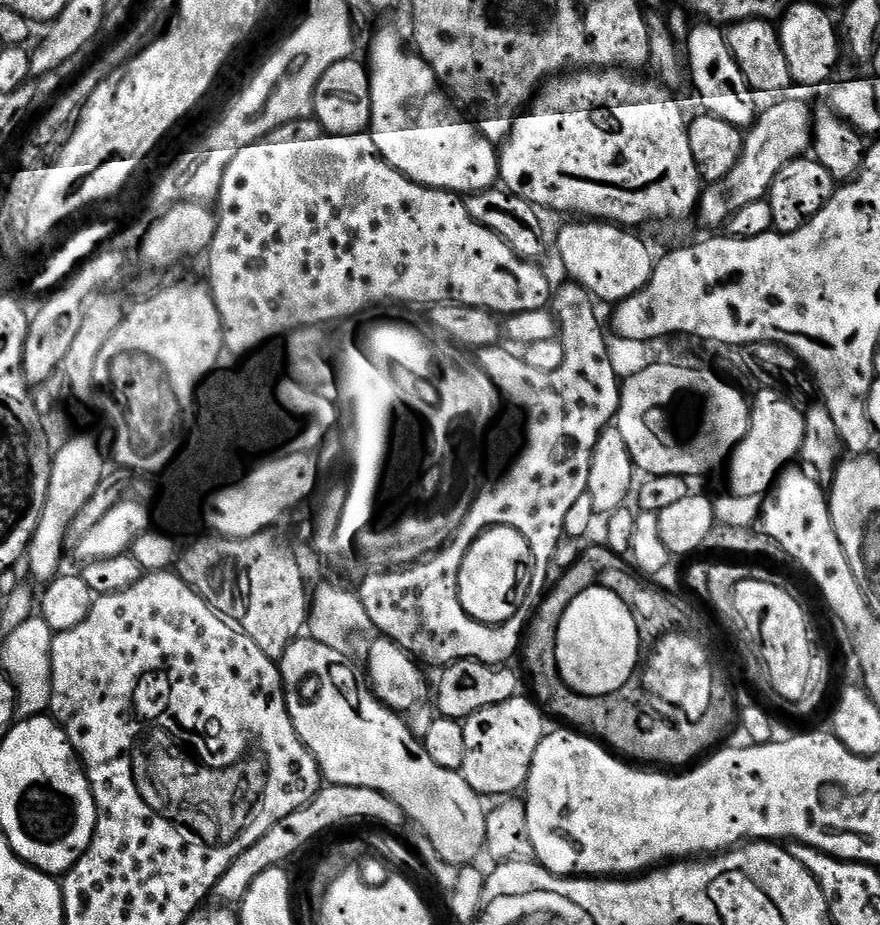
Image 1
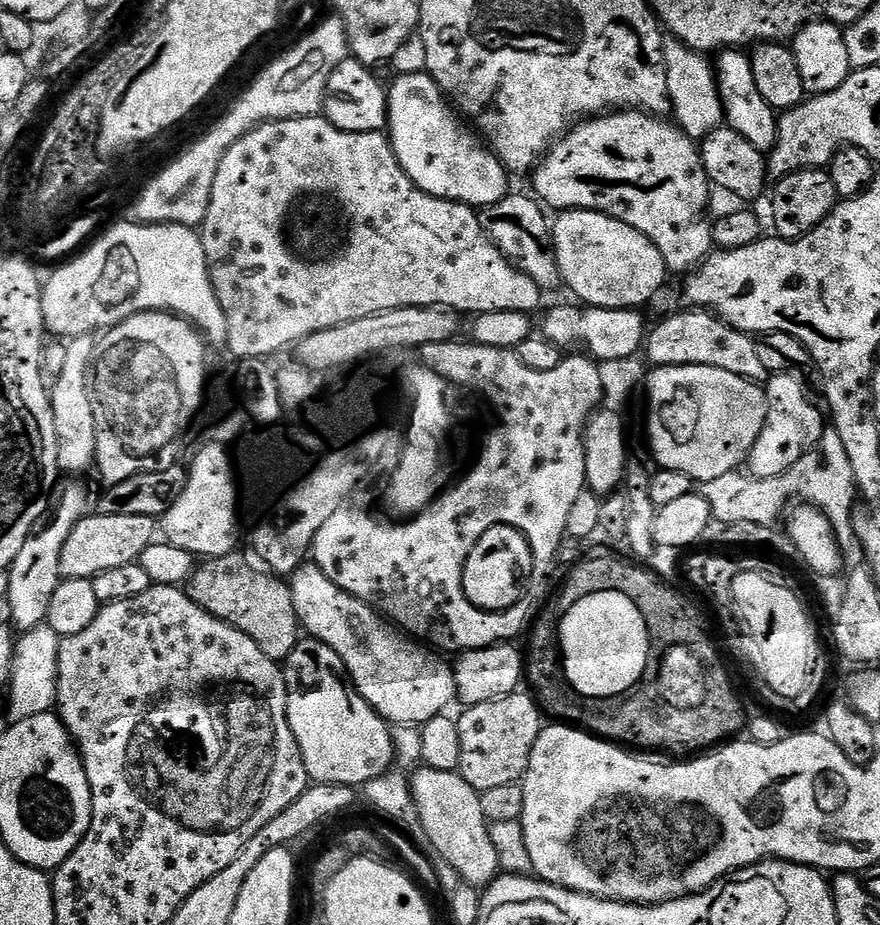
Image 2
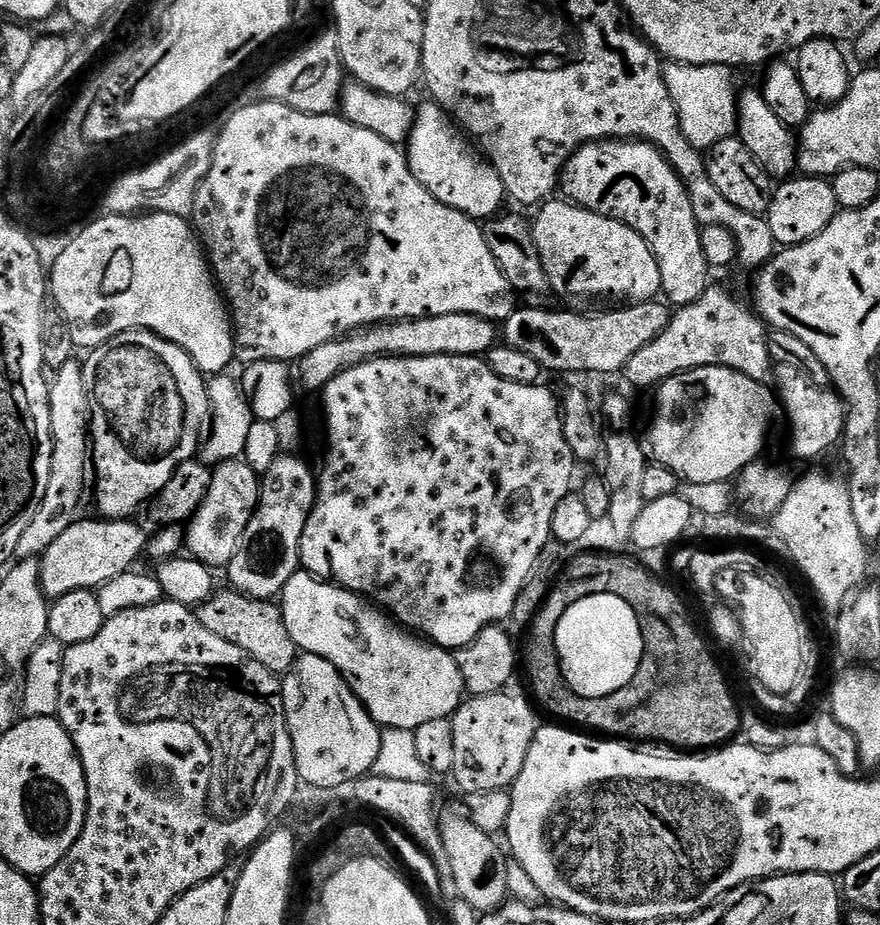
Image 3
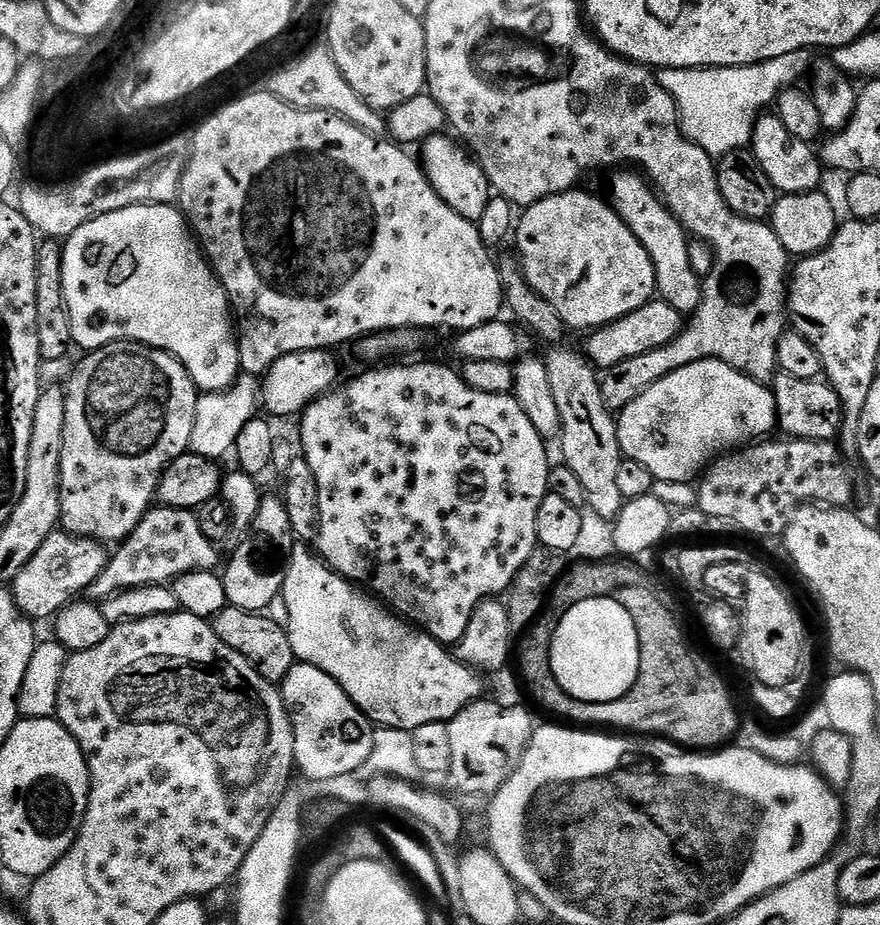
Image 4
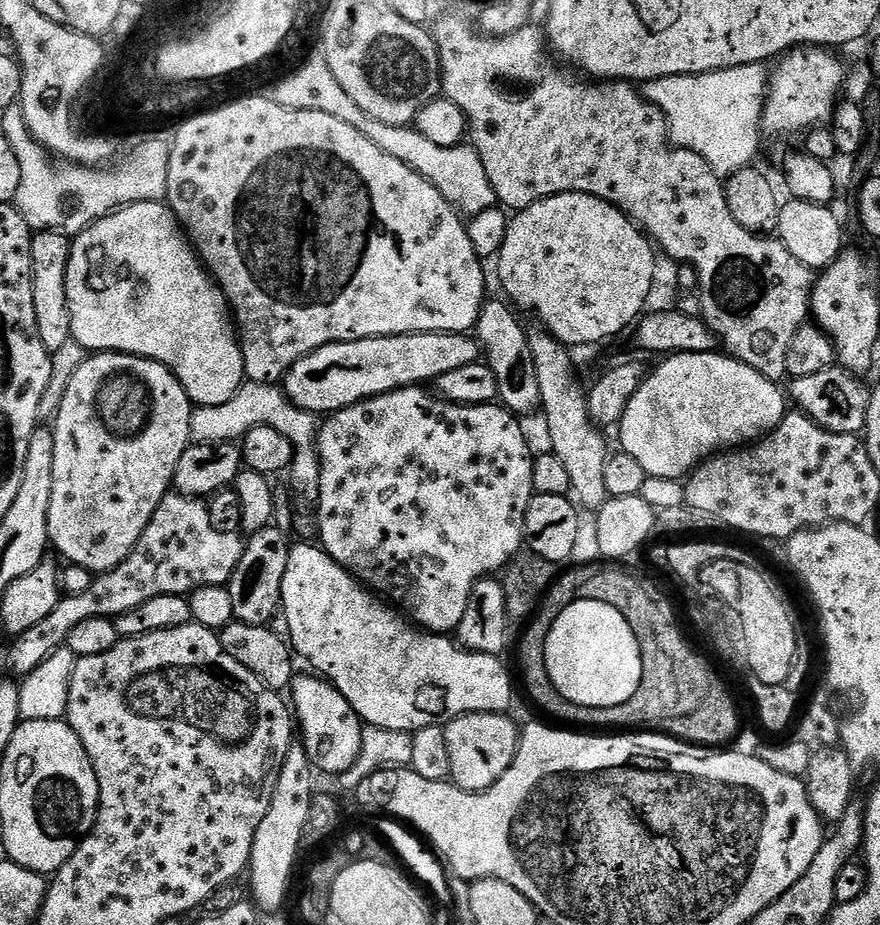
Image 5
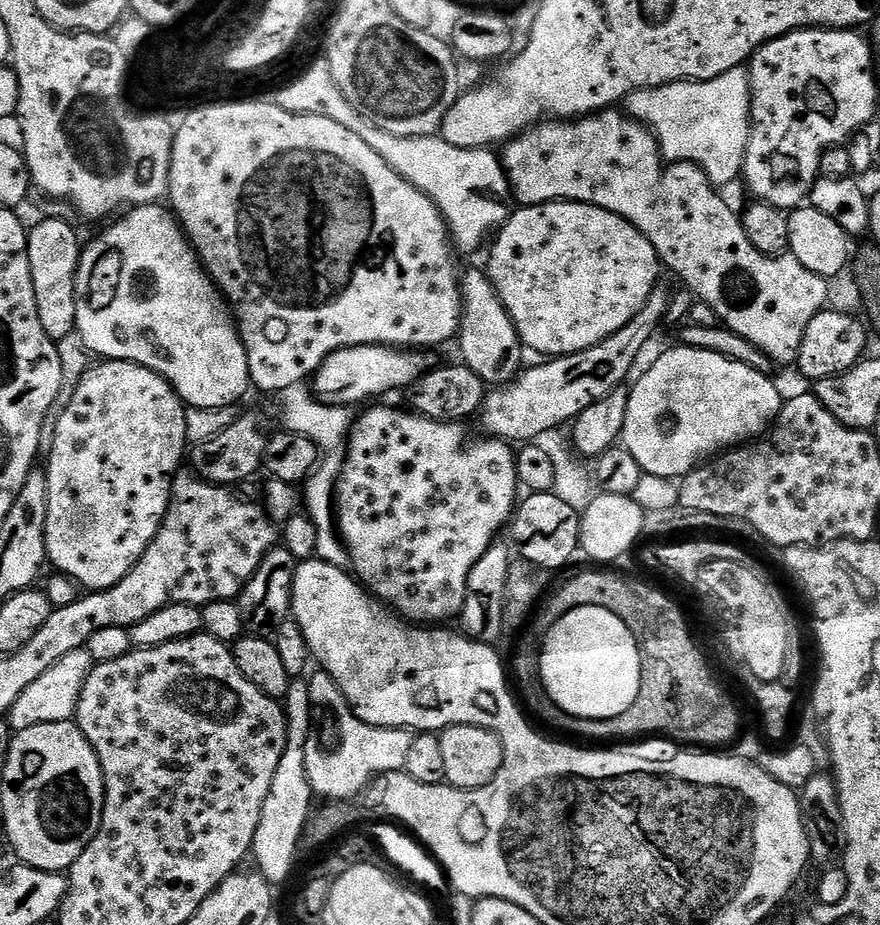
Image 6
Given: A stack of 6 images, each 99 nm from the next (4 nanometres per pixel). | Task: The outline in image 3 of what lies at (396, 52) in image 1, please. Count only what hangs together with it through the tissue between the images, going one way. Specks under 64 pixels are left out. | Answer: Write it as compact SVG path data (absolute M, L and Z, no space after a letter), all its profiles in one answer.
M427 103L416 108L416 124L408 135L406 145L408 165L414 178L418 178L418 182L422 182L422 186L426 186L426 190L438 198L438 202L477 222L487 221L506 204L506 193L502 178L498 178L498 170L494 170L494 166L484 159L473 141L439 104Z

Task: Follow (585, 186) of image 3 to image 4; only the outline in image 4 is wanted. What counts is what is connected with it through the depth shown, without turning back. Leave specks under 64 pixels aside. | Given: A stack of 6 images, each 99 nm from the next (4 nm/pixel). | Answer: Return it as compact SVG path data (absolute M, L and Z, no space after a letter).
M616 170L611 176L608 192L612 195L610 197L612 209L619 214L622 222L626 222L634 238L638 238L638 242L642 242L642 246L650 254L659 299L674 306L674 310L678 310L681 314L694 314L700 308L702 280L690 267L688 233L673 218L664 201L656 195L656 189L639 171Z

